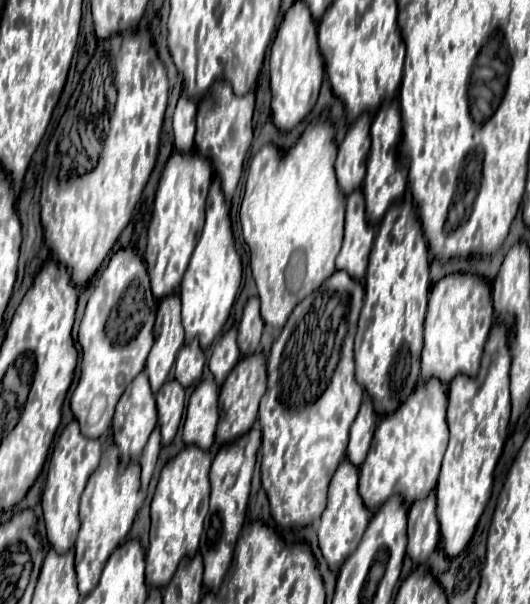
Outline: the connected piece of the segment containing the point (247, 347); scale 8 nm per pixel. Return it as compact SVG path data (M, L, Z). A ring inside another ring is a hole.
M250 298L244 308L242 322L238 326L238 344L240 344L242 356L250 356L260 350L262 328L264 328L264 322L260 316L260 300Z

